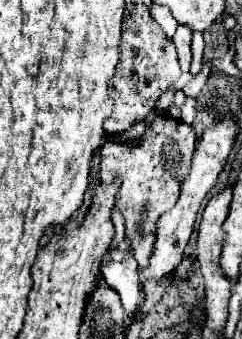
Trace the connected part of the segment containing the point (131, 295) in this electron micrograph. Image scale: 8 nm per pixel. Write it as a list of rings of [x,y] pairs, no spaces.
[[[127,239],[111,251],[111,261],[101,267],[105,277],[105,285],[113,285],[119,289],[119,297],[123,301],[125,311],[133,317],[137,307],[141,305],[141,287],[139,287],[139,267],[129,249]]]

